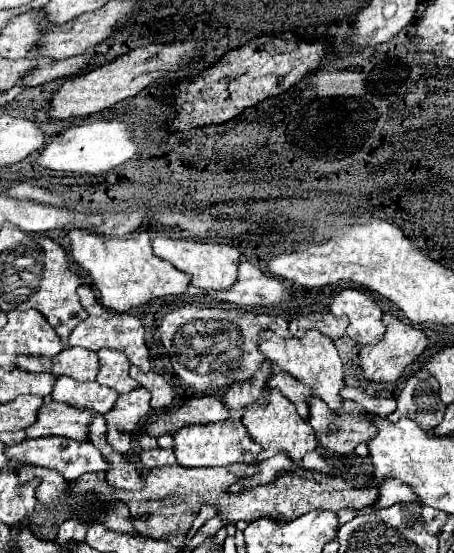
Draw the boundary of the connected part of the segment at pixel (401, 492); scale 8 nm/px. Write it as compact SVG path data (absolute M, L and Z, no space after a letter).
M385 479L379 485L379 501L377 501L377 505L371 507L371 511L391 507L393 503L399 503L399 501L419 501L419 497L415 497L415 493L411 493L411 489L407 489L407 485L403 485L403 481Z

